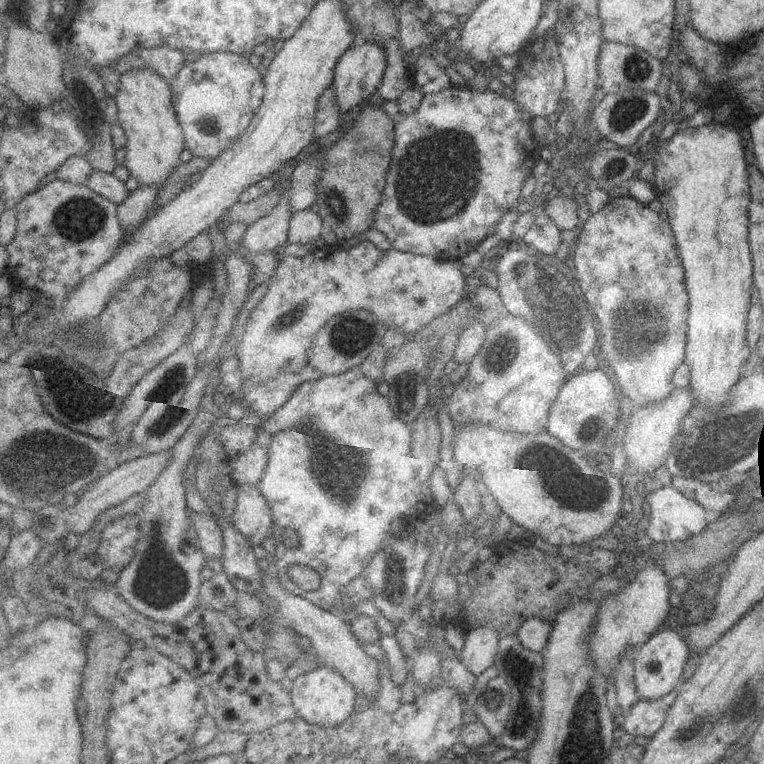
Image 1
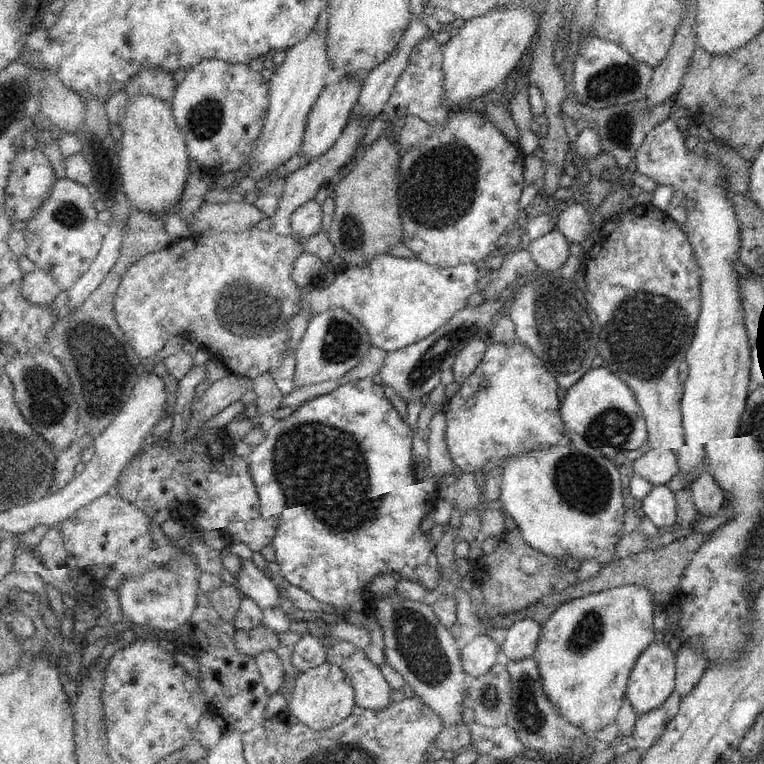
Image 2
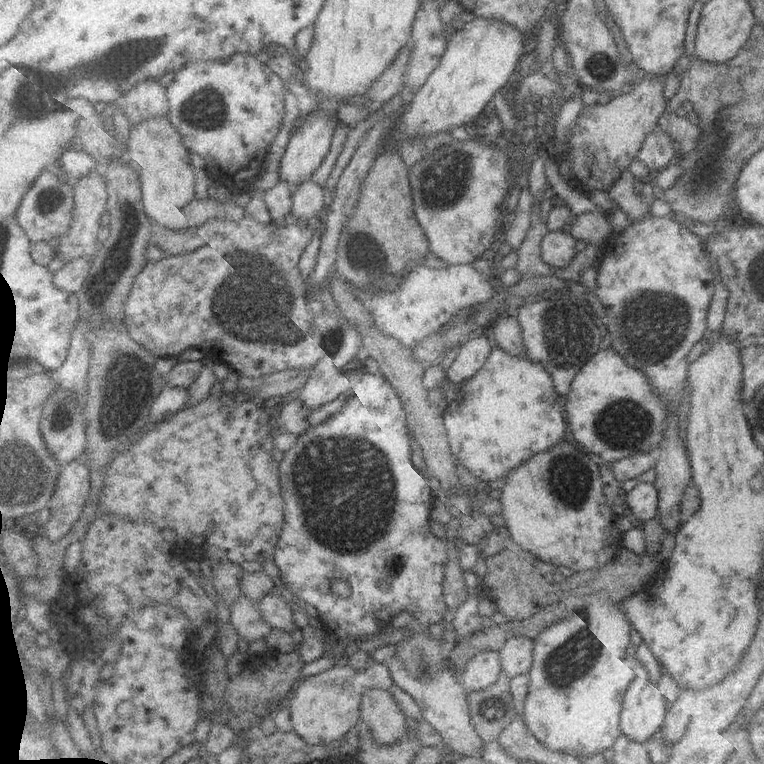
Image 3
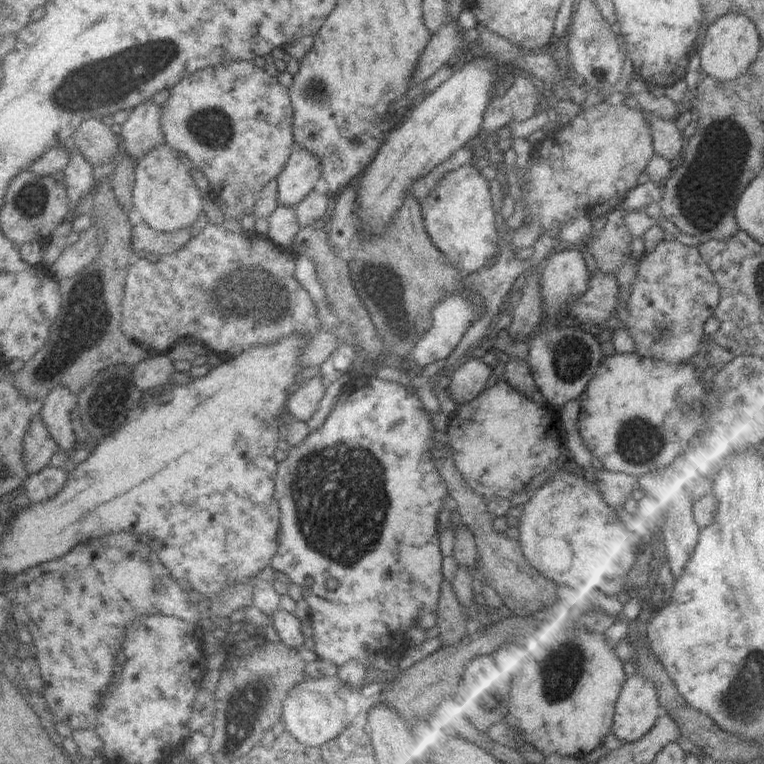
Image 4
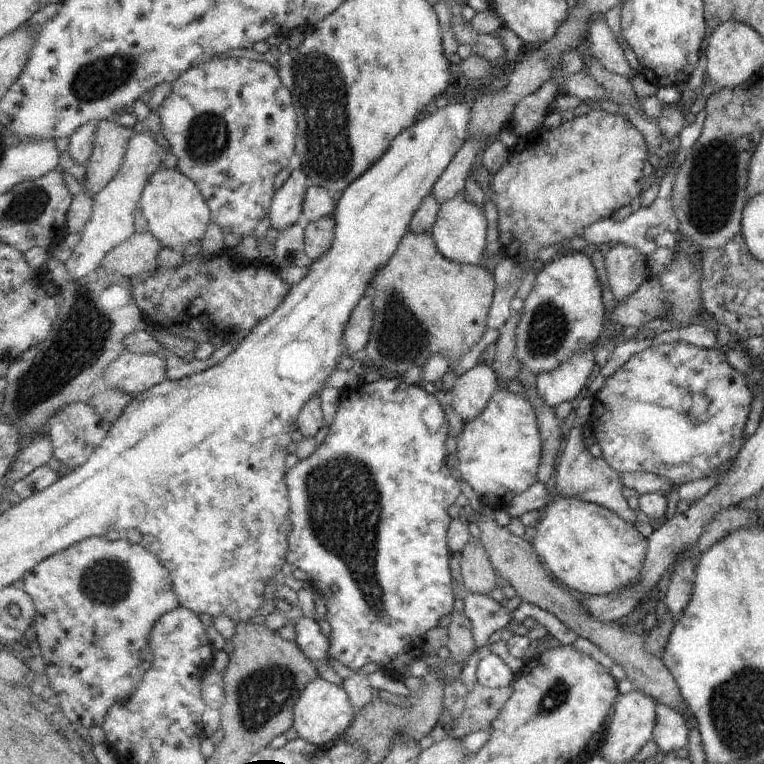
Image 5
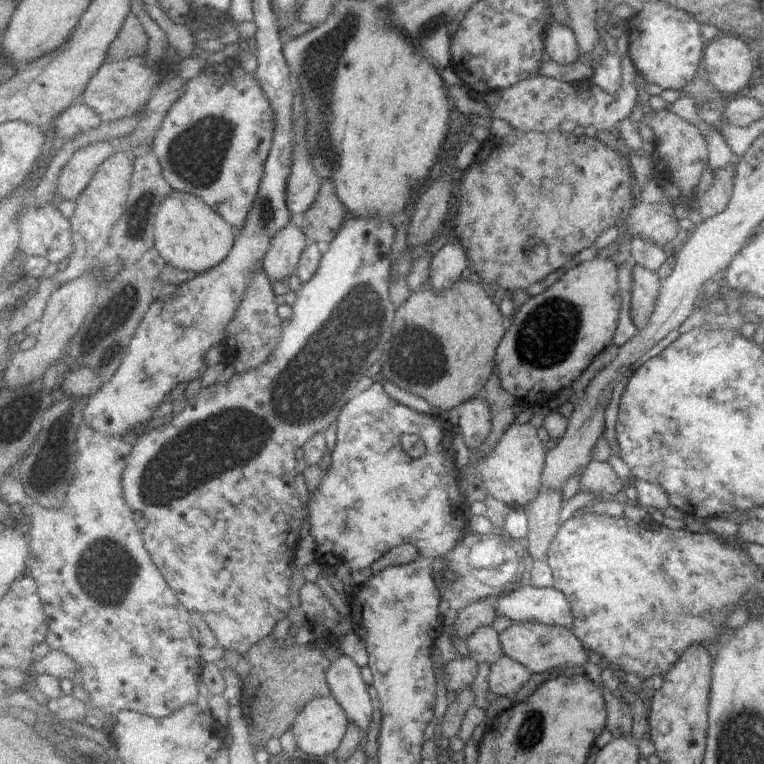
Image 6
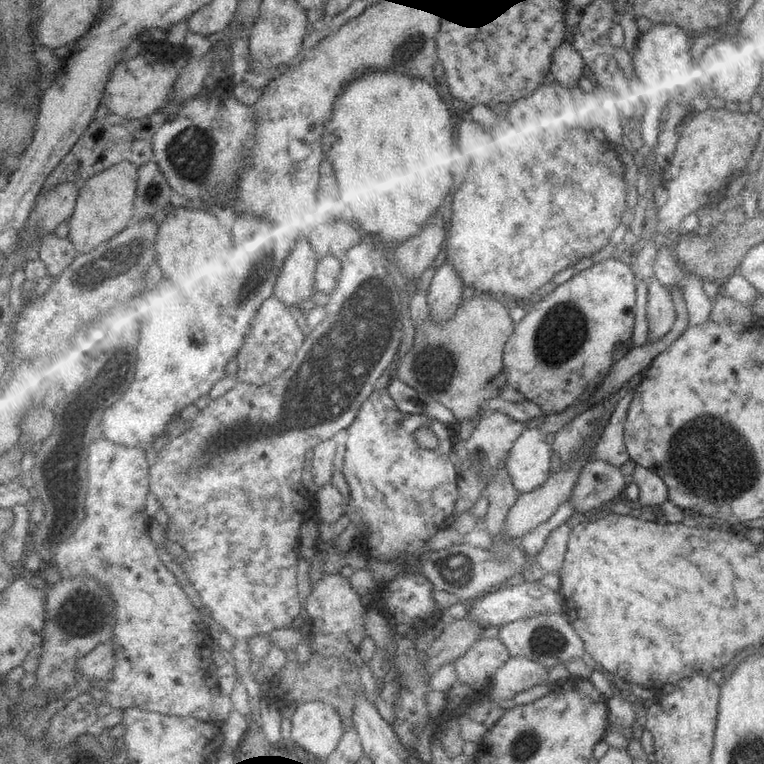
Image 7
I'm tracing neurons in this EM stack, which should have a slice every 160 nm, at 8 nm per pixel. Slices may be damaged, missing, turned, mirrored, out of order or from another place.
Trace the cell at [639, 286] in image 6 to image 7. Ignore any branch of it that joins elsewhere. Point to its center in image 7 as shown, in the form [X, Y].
[661, 307]

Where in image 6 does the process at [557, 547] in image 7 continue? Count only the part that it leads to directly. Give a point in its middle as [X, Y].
[545, 513]

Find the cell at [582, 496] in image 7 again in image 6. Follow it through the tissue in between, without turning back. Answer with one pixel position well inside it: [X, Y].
[598, 477]

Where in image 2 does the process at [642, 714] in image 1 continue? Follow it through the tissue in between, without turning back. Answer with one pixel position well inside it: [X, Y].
[652, 726]

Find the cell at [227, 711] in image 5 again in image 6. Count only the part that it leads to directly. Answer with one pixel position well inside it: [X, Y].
[282, 682]

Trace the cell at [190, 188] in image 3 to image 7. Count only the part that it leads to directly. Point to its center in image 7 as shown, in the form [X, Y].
[193, 248]

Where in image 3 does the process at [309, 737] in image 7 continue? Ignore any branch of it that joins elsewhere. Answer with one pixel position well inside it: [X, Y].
[324, 709]

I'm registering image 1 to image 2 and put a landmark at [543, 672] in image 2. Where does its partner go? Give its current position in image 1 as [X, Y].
[545, 676]

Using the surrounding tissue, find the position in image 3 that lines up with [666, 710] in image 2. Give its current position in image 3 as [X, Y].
[664, 720]

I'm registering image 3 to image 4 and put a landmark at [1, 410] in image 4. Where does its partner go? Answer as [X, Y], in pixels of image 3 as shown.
[13, 414]

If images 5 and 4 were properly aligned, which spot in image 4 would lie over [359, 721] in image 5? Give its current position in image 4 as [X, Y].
[355, 725]

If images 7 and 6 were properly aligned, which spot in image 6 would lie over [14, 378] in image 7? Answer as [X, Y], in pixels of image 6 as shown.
[19, 372]

